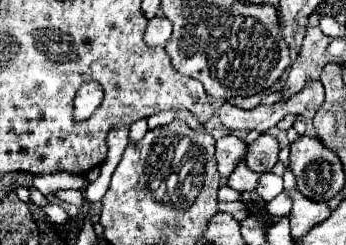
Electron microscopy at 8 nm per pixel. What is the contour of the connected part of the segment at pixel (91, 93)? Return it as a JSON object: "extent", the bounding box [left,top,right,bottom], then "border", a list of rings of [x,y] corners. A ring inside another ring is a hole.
{"extent":[75,84,103,120],"border":[[[85,84],[75,96],[75,120],[87,120],[101,104],[103,90],[99,84]]]}

